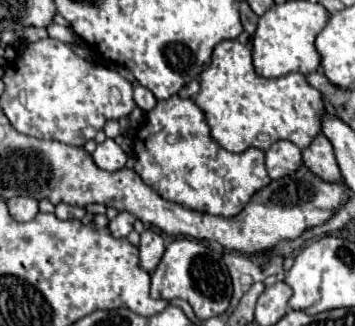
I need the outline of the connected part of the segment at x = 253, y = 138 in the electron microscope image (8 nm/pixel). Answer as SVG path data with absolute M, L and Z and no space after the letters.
M238 39L220 41L214 47L212 63L198 75L200 91L194 103L202 109L212 139L226 151L246 151L258 147L266 151L274 141L288 139L306 149L320 133L320 115L324 103L320 91L308 85L302 73L288 73L278 79L266 79L254 73L252 51Z

